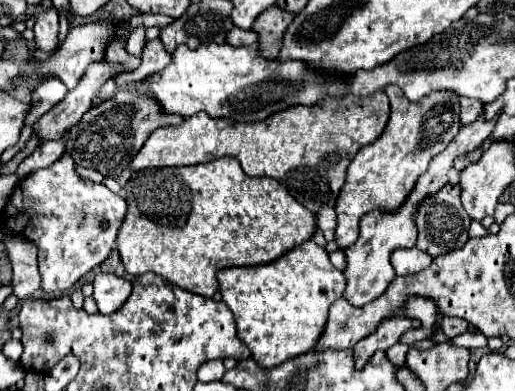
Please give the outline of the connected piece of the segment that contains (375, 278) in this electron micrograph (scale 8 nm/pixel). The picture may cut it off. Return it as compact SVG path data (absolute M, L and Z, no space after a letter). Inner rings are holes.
M480 115L480 119L476 123L464 125L460 129L460 135L456 135L456 139L430 161L430 167L426 169L426 173L422 173L414 185L414 189L410 191L410 195L406 197L406 201L396 209L396 211L370 211L368 215L364 215L364 219L360 219L360 237L354 245L350 245L346 249L346 289L344 289L344 297L354 305L354 307L362 307L366 303L370 303L372 299L380 297L388 285L392 283L392 279L396 277L394 267L390 263L390 255L396 249L402 247L414 247L416 245L416 237L418 237L418 229L414 223L414 213L420 207L420 203L434 195L436 191L440 191L446 183L450 183L448 179L448 171L454 169L454 159L460 155L470 153L472 149L484 145L484 141L488 139L488 135L492 133L494 123L488 123L484 119L484 115Z

